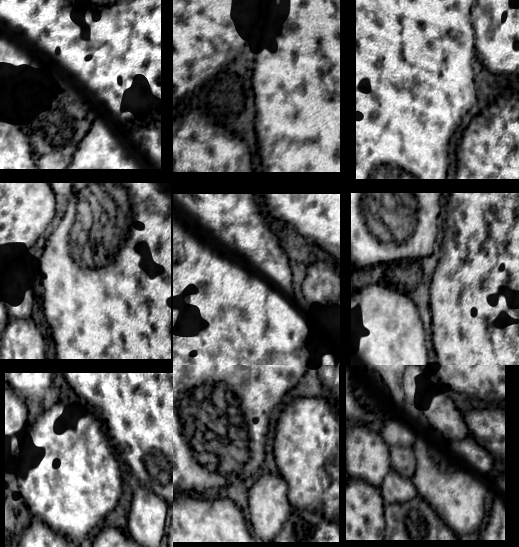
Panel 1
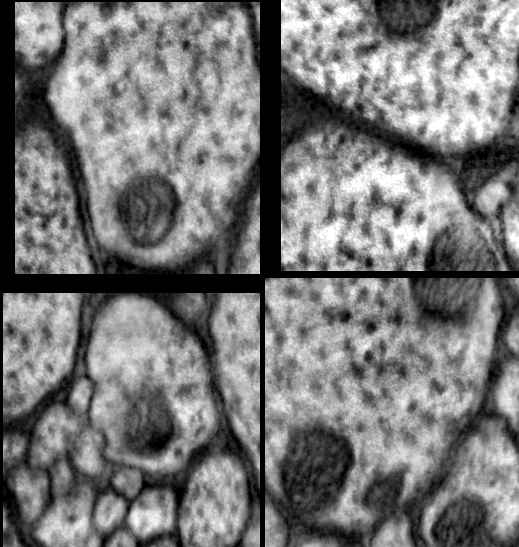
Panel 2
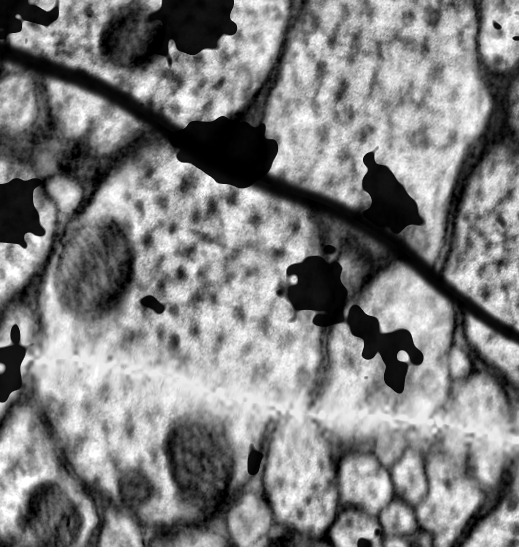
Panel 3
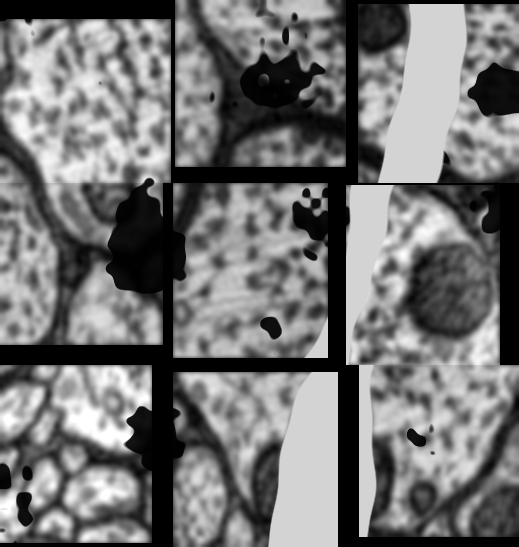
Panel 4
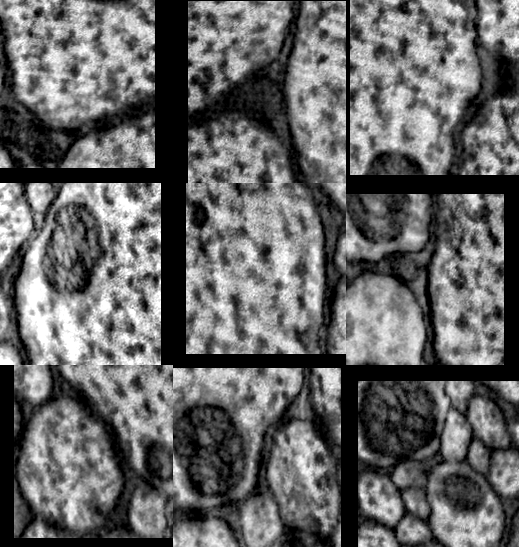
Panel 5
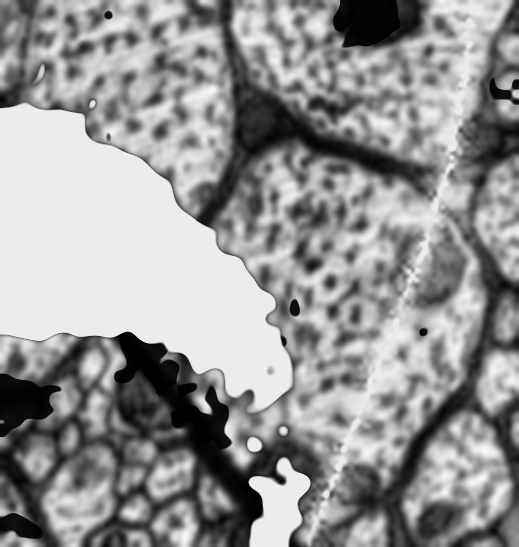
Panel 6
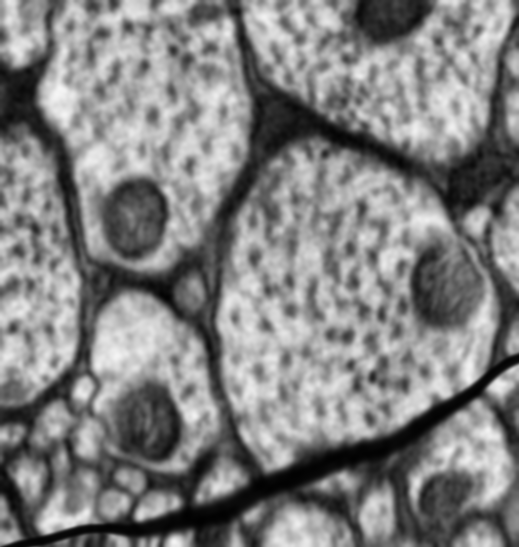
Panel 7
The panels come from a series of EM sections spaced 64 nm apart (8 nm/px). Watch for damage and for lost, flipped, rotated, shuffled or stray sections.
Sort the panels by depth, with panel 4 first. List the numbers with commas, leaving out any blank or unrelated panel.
4, 3, 2, 7, 6, 5, 1

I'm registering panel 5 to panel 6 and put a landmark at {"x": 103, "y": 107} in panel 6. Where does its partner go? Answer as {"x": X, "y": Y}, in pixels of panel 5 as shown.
{"x": 401, "y": 74}

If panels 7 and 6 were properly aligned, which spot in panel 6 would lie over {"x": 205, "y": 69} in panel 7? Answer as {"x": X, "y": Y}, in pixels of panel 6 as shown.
{"x": 193, "y": 76}

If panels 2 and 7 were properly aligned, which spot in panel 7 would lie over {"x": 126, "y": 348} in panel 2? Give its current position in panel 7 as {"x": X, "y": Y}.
{"x": 131, "y": 347}

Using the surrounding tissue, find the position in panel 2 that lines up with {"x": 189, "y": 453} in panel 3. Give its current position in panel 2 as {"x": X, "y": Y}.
{"x": 328, "y": 468}

